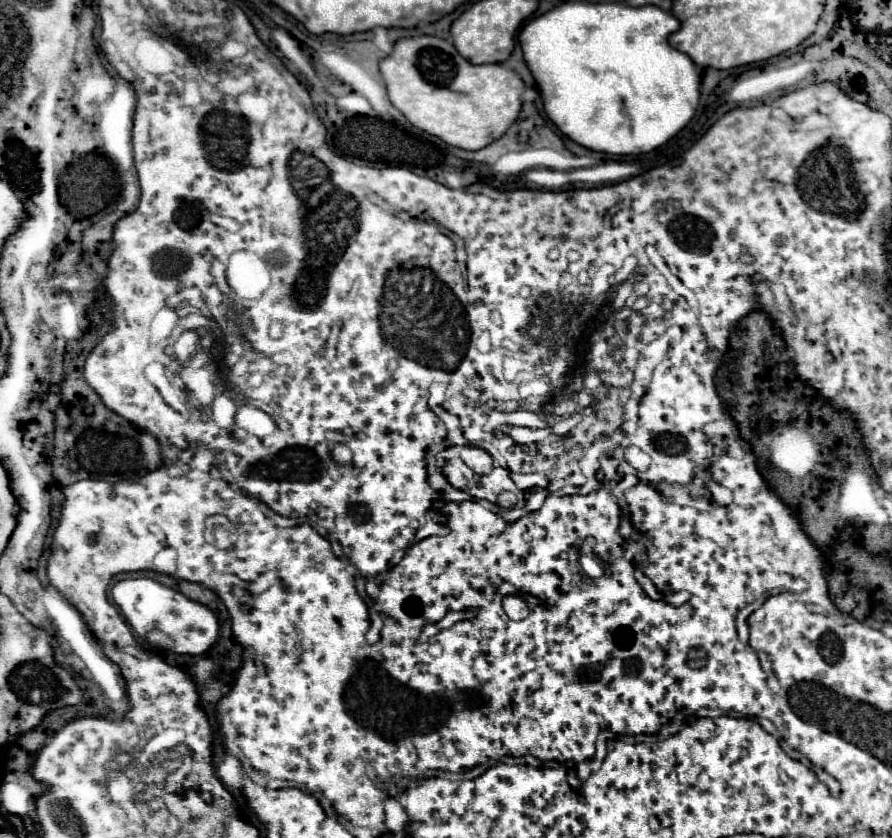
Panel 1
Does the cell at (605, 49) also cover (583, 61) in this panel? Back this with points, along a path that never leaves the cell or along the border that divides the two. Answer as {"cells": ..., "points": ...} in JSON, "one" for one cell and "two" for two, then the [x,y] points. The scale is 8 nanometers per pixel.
{"cells":"one","points":[[594,57]]}

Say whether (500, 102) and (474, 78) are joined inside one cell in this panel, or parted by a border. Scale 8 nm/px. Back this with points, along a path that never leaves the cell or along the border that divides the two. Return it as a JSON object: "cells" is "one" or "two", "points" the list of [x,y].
{"cells":"one","points":[[485,94]]}

